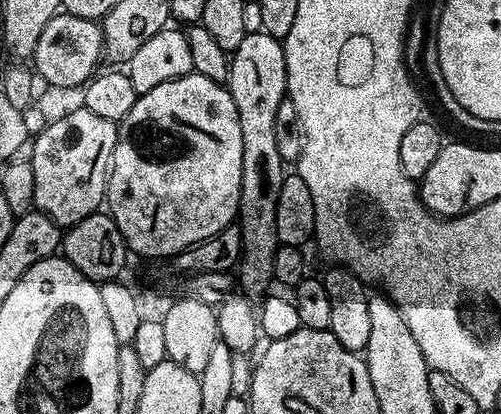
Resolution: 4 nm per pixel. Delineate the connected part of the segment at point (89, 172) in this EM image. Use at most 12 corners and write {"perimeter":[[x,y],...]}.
{"perimeter":[[82,105],[33,139],[35,207],[63,229],[105,203],[117,124]]}

